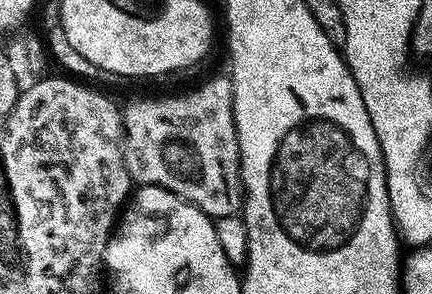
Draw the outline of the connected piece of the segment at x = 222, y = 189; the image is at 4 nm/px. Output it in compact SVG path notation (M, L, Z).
M229 75L214 76L199 88L190 88L175 96L146 96L143 100L134 100L127 108L121 109L121 114L126 169L135 185L160 186L184 198L189 204L195 204L211 218L241 213L244 193Z

